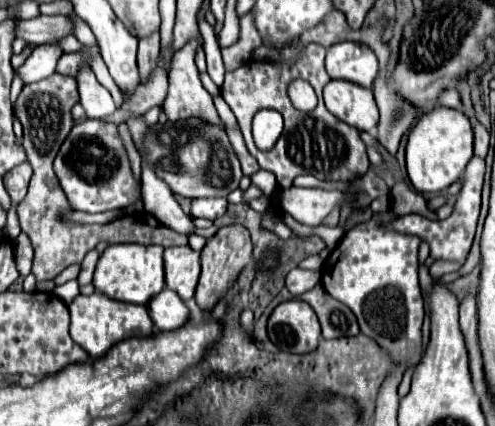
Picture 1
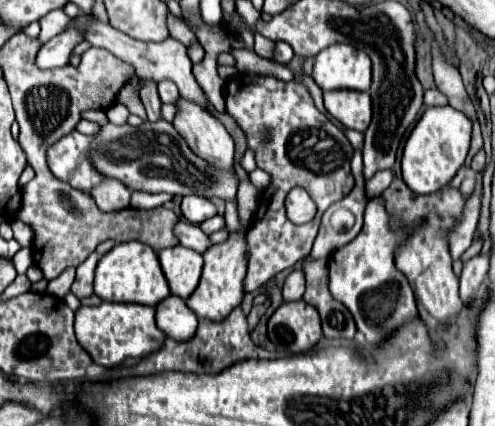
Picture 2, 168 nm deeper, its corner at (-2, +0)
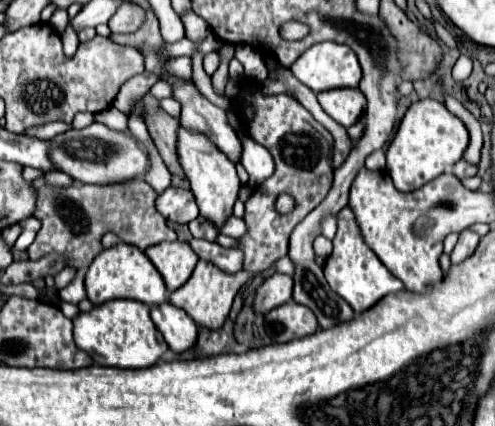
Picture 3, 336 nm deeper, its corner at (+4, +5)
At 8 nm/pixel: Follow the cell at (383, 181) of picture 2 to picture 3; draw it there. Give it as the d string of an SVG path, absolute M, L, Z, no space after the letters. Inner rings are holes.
M377 150L371 154L369 160L365 160L365 166L369 170L383 170L385 168L385 152L383 150Z

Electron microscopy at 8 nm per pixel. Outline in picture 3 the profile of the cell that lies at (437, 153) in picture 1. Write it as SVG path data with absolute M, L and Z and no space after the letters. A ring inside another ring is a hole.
M419 100L413 102L399 122L399 128L387 148L387 174L401 192L413 192L427 184L429 180L441 176L449 166L461 160L469 142L469 132L465 124L459 122L441 102Z

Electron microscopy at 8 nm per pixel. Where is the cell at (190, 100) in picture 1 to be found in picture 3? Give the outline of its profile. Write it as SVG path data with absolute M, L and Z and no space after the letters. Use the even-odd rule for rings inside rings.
M179 128L177 152L179 152L179 162L185 170L185 176L191 184L191 192L195 196L195 202L199 206L199 216L213 222L215 228L221 230L221 226L225 224L225 218L229 218L233 214L233 204L235 204L237 192L241 188L241 182L235 172L235 164L225 154L221 154L209 142L209 138L205 138L203 134L189 132L185 128Z

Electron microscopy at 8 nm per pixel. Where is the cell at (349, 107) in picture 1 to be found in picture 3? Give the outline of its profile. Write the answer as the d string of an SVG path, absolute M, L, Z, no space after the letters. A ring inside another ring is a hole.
M337 88L337 90L325 90L317 94L317 100L321 108L341 126L349 128L353 126L363 110L365 110L365 96L359 88Z

